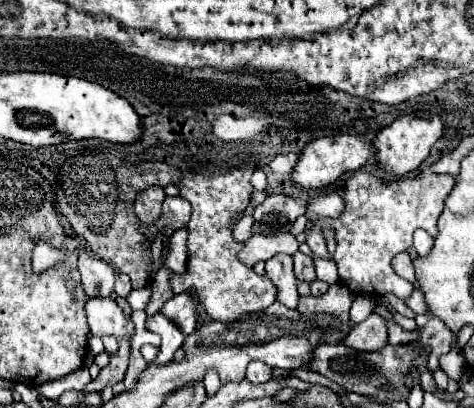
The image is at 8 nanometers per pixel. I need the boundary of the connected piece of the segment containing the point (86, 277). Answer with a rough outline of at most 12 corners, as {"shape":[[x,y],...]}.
{"shape":[[79,253],[77,267],[87,297],[111,295],[115,269]]}

